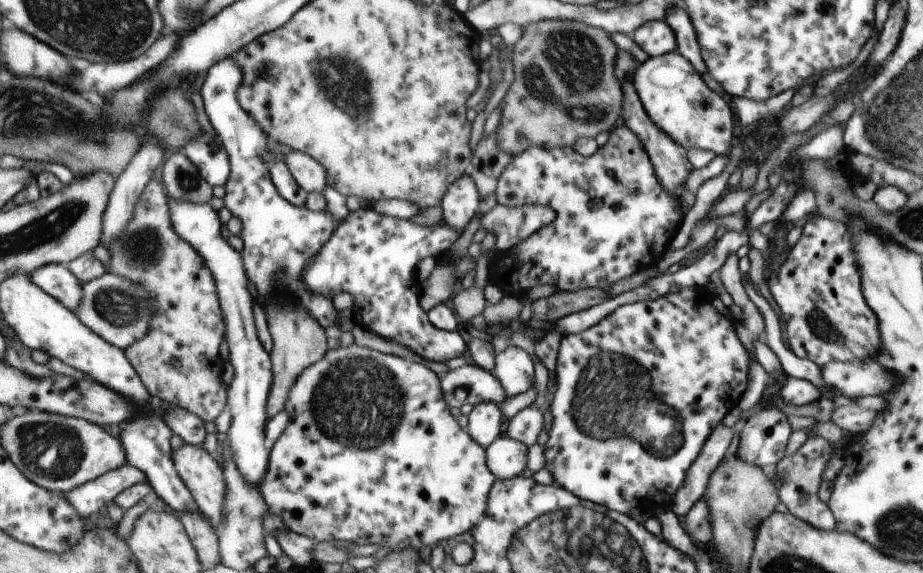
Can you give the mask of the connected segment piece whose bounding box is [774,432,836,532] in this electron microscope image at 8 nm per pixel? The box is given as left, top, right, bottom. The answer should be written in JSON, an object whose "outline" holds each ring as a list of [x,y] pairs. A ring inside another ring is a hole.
{"outline":[[[810,432],[807,440],[803,442],[803,446],[799,446],[797,452],[793,452],[791,456],[785,455],[775,464],[774,474],[779,482],[779,488],[776,489],[776,492],[787,511],[799,520],[811,524],[813,528],[819,528],[825,532],[835,529],[836,520],[828,505],[817,497],[817,491],[821,482],[821,474],[824,474],[831,458],[831,446],[827,444],[827,441]]]}

